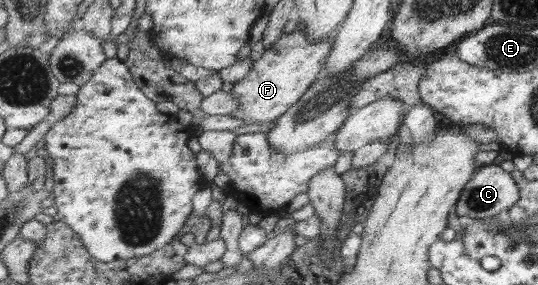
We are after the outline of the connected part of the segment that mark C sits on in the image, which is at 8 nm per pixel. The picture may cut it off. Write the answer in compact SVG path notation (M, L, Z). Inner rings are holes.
M487 164L474 176L457 204L456 215L466 220L497 217L510 210L521 198L519 185L509 171Z

